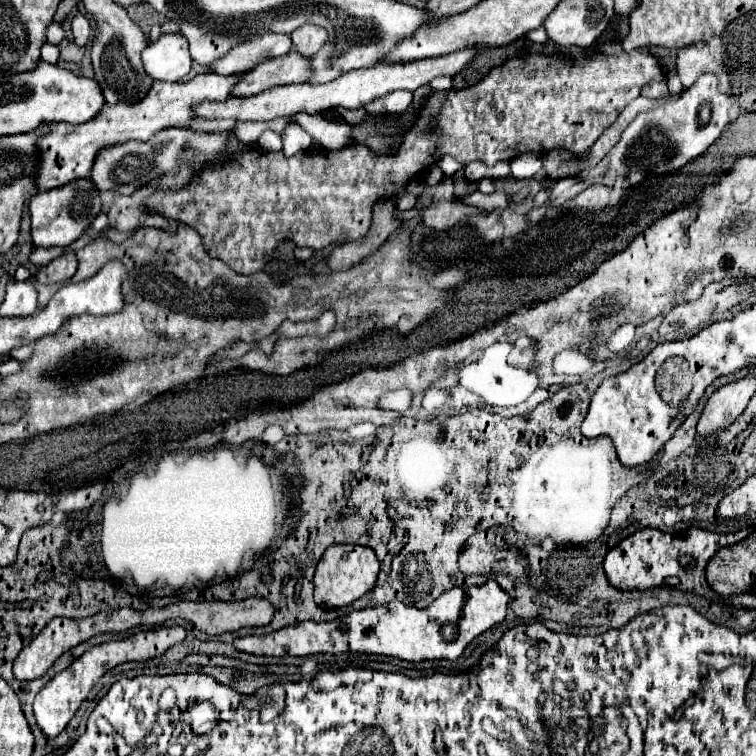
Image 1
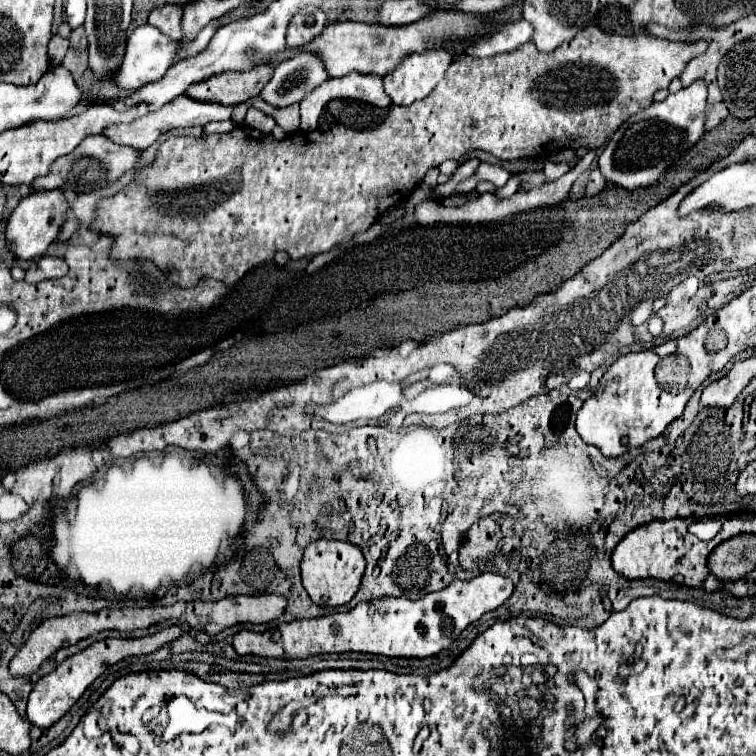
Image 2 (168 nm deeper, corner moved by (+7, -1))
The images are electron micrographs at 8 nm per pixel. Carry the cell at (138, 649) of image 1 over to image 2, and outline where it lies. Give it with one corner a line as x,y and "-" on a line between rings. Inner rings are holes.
177,625
173,627
167,627
163,631
157,631
153,635
147,635
147,637
139,637
139,639
105,639
105,641
97,641
93,645
89,645
87,649
67,657
61,665
55,667
55,671
51,671
49,675
41,677
31,695
29,695
29,703
27,703
27,719
41,727
41,729
47,729
51,727
53,723
57,723
73,705
75,701
85,693
85,689
99,677
105,673
105,669
109,665
115,665
117,661
125,659
125,657
131,657
131,655
147,655
147,653
153,653
157,649
161,649
163,645
175,641
177,637
181,635
181,629

